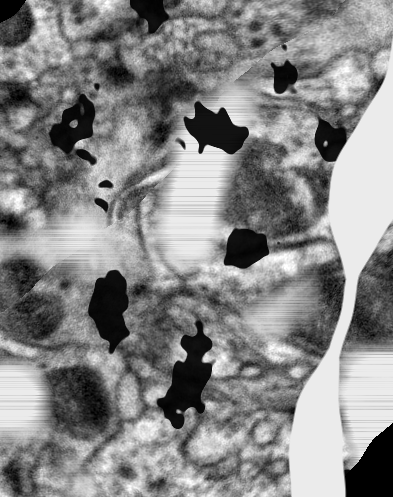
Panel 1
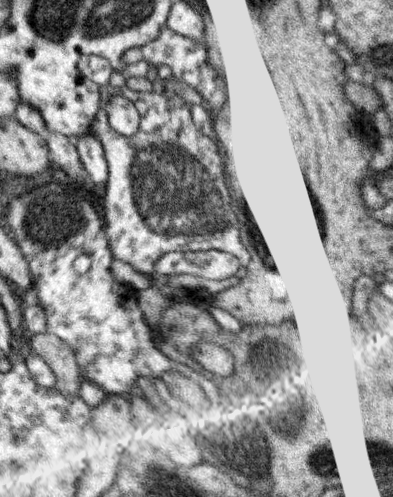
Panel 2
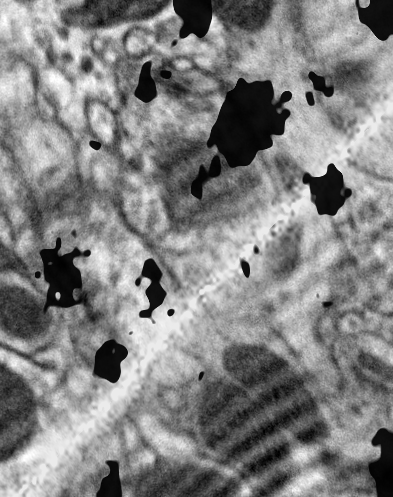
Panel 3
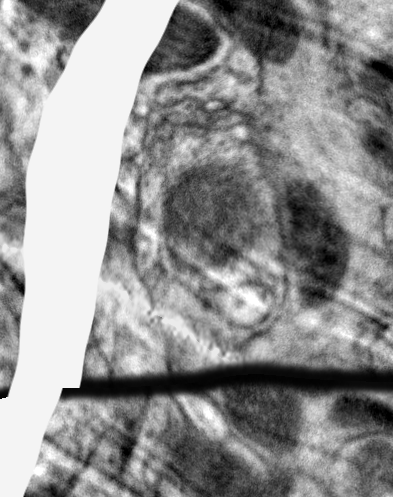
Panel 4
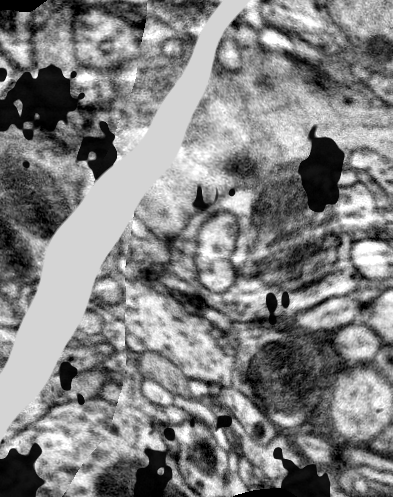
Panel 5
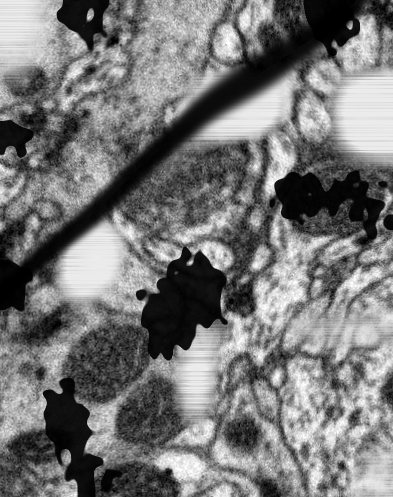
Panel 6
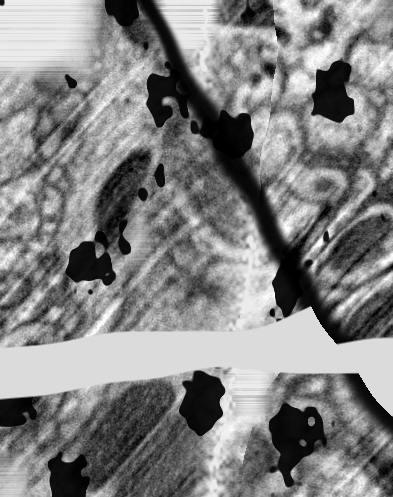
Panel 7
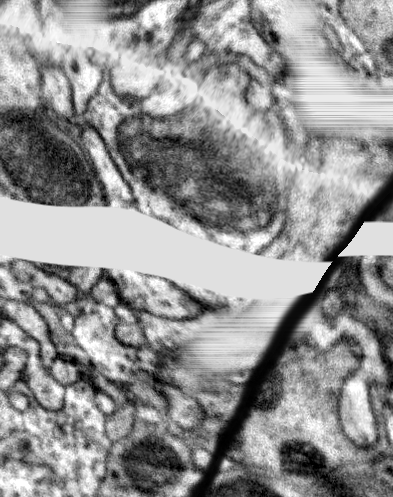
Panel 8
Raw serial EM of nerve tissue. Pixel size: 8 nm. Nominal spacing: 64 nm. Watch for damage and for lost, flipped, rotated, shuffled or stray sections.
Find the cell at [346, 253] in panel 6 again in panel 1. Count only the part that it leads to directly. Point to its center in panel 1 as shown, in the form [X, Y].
[246, 325]

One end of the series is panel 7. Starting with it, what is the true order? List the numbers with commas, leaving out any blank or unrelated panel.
7, 3, 4, 2, 5, 6, 8, 1

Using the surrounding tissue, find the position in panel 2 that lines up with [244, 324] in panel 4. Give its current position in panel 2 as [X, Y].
[216, 278]

